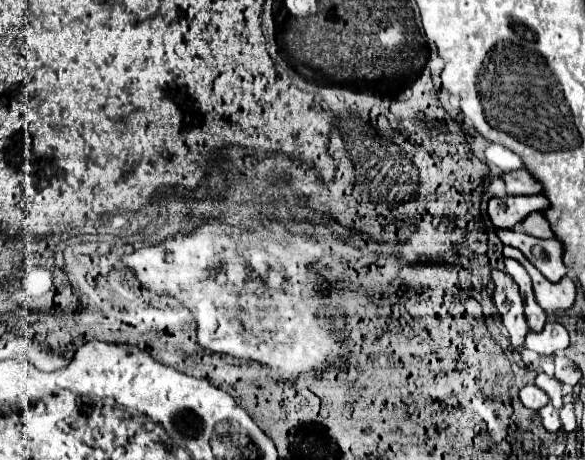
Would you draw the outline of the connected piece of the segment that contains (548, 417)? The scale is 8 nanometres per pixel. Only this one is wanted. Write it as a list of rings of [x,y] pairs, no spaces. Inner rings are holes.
[[[545,405],[543,409],[537,411],[539,417],[541,417],[541,423],[543,427],[549,431],[549,433],[557,433],[561,429],[561,421],[559,421],[559,413],[553,409],[553,405]]]

